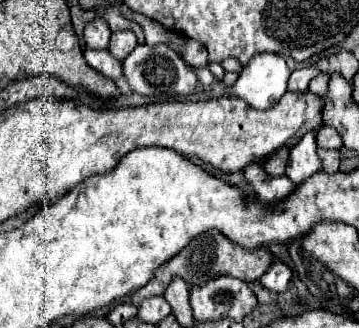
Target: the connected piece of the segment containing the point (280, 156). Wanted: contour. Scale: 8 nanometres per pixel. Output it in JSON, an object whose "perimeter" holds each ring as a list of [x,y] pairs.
{"perimeter":[[[282,147],[278,151],[274,151],[266,161],[264,161],[264,167],[266,167],[266,173],[270,175],[278,175],[278,173],[284,173],[284,167],[286,167],[286,161],[288,161],[288,149]]]}

